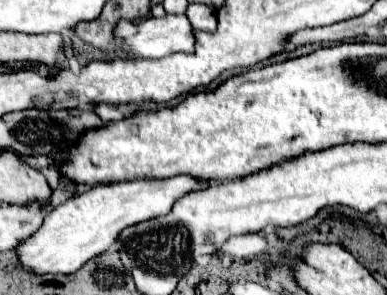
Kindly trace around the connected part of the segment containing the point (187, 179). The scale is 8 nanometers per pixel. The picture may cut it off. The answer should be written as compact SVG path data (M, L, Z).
M190 174L94 186L86 190L86 194L76 194L74 198L52 210L46 216L42 228L16 248L18 258L24 268L36 274L72 274L80 270L80 266L84 266L90 258L106 252L118 240L122 230L170 214L178 198L190 192L206 190L208 186L208 180L194 178Z

